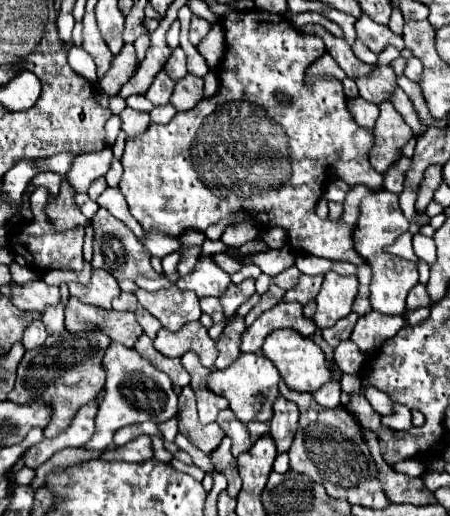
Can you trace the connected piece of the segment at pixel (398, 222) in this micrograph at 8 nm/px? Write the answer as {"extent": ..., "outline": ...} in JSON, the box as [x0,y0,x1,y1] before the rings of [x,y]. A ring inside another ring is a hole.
{"extent":[353,189,419,315],"outline":[[[379,189],[369,193],[361,205],[359,205],[359,219],[355,223],[353,229],[353,243],[355,243],[355,251],[369,263],[371,271],[373,271],[373,281],[371,281],[371,307],[379,313],[385,315],[399,315],[405,311],[405,299],[407,293],[419,283],[419,273],[417,273],[417,265],[413,261],[401,259],[397,255],[391,255],[387,251],[387,247],[393,245],[393,241],[401,235],[409,231],[409,221],[405,219],[401,207],[399,207],[399,195],[387,191],[387,189]]]}

